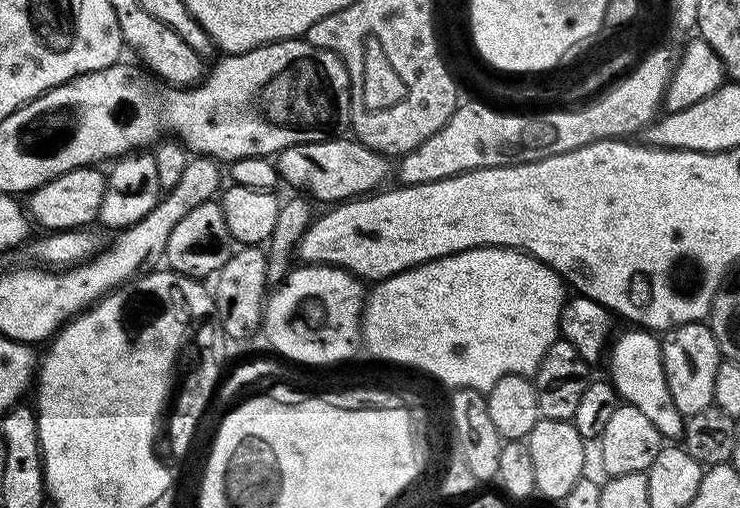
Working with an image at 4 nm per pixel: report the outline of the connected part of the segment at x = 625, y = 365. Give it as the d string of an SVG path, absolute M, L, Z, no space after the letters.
M648 330L632 331L636 332L624 332L621 336L619 333L611 341L606 352L607 379L623 403L638 406L638 410L646 414L647 420L658 429L660 437L668 442L679 441L684 435L686 418L680 413L678 406L674 406L674 398L670 398L670 386L666 382L660 340Z

